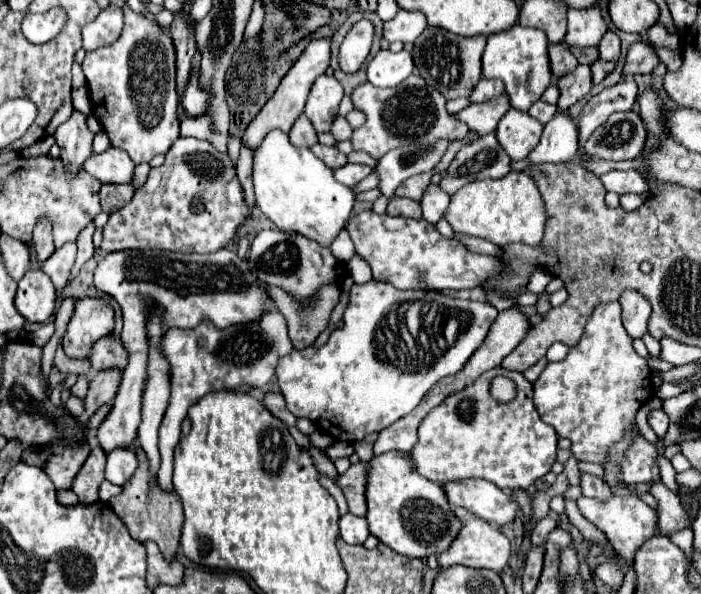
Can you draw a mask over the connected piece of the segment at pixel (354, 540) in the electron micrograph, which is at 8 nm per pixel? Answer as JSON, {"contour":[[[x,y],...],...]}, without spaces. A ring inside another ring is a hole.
{"contour":[[[345,514],[339,520],[339,536],[347,544],[363,544],[369,536],[367,520],[365,516],[355,516],[355,514]]]}

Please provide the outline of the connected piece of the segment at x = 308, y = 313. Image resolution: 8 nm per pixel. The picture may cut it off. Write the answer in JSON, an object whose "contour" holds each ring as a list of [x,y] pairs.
{"contour":[[[335,284],[323,286],[319,296],[315,298],[313,306],[299,312],[299,304],[293,302],[291,296],[287,296],[281,288],[267,288],[267,290],[269,290],[271,298],[275,298],[279,312],[287,320],[289,338],[295,348],[305,348],[315,342],[315,338],[325,330],[331,310],[338,303],[342,293],[341,288],[337,288]]]}

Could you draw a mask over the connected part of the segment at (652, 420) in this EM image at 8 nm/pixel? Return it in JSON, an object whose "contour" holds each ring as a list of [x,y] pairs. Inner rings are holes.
{"contour":[[[651,410],[649,416],[647,416],[647,422],[649,422],[649,426],[655,430],[657,436],[663,436],[663,432],[667,432],[669,420],[667,420],[667,414],[665,414],[665,412],[661,412],[661,410]]]}

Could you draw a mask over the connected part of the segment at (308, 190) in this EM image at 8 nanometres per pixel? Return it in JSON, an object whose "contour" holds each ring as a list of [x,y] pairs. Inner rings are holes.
{"contour":[[[275,130],[253,154],[253,184],[261,212],[283,232],[295,232],[321,246],[331,246],[351,216],[355,194],[339,184],[333,170],[327,168],[307,148],[295,148],[289,136]]]}

